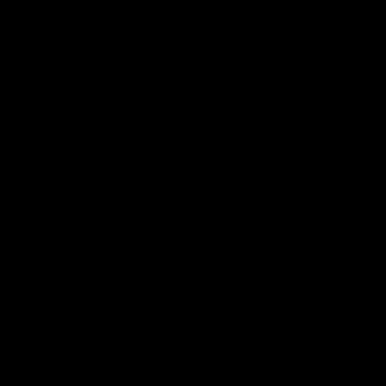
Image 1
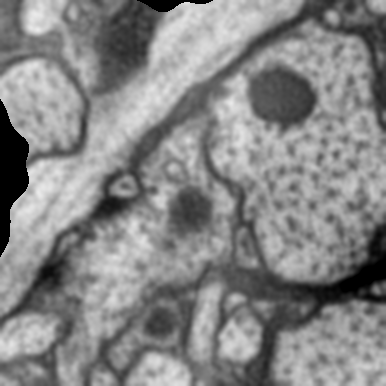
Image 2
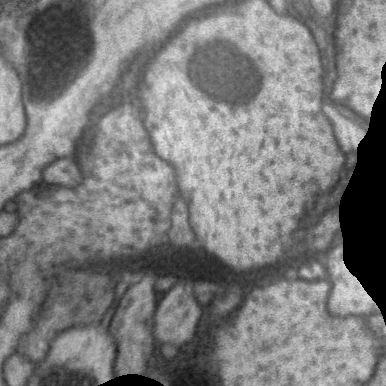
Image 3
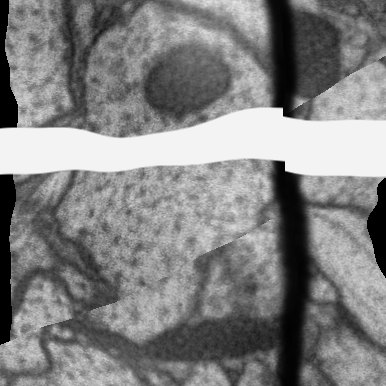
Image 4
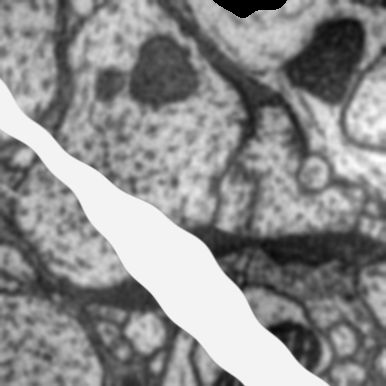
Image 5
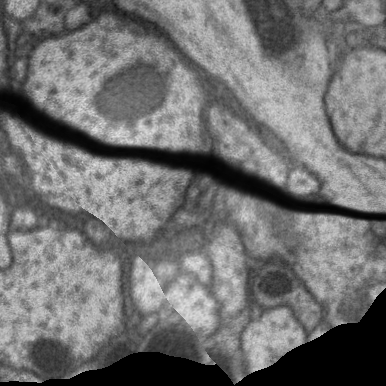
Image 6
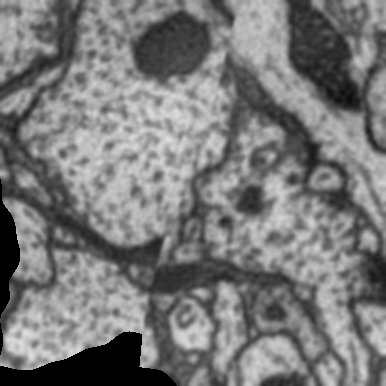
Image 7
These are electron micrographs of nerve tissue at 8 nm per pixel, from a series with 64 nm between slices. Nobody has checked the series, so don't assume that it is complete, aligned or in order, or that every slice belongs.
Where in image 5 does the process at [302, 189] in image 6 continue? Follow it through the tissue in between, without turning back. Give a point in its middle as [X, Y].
[315, 172]

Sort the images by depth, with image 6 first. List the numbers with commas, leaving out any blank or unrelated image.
6, 2, 7, 3, 4, 5

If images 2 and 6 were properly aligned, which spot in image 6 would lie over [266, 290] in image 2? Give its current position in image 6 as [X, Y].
[162, 247]

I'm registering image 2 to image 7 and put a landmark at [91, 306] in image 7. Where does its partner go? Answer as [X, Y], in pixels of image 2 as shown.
[351, 354]

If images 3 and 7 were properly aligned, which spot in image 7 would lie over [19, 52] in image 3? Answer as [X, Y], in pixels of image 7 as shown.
[361, 70]

